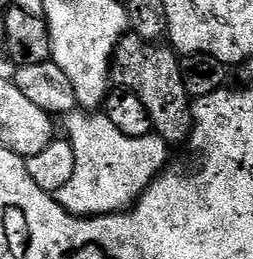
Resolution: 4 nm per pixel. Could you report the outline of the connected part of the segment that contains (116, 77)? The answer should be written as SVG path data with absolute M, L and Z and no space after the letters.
M133 34L123 36L112 61L112 80L115 85L123 84L129 95L144 104L151 116L153 131L168 146L185 145L194 129L192 97L184 90L182 60L169 47L145 40Z

